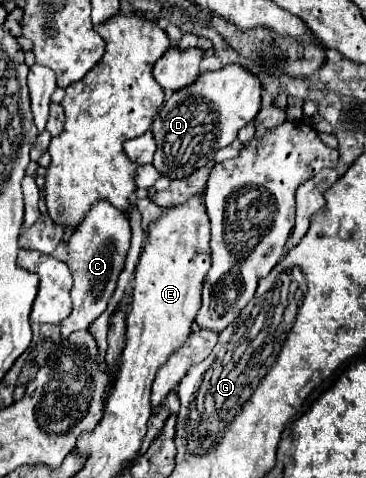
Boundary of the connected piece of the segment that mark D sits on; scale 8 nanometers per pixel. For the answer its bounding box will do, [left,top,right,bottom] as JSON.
[151,64,261,180]

